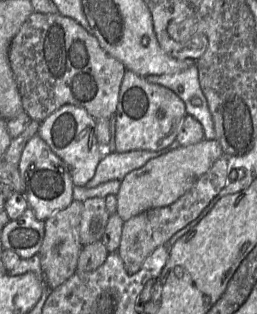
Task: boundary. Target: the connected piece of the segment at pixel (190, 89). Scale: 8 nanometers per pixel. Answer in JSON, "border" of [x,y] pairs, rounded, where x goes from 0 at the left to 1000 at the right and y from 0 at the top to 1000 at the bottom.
{"border":[[[767,201],[693,232],[584,239],[560,248],[584,264],[673,290],[720,328],[724,360],[782,392],[794,443],[837,443],[821,360],[774,268]]]}

